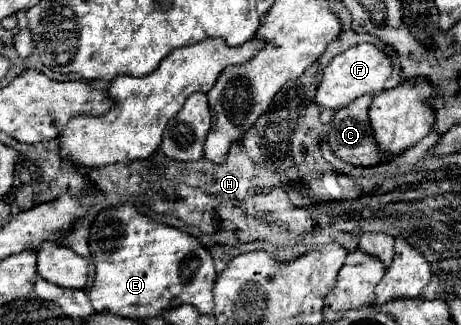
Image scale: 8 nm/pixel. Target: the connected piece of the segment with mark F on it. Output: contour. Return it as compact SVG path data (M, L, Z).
M357 44L345 50L343 54L335 56L331 64L325 68L323 80L317 88L315 102L321 104L323 108L339 110L363 94L371 94L371 96L379 94L385 88L385 82L391 76L391 72L393 72L391 56L387 56L383 50L379 50L373 44Z

